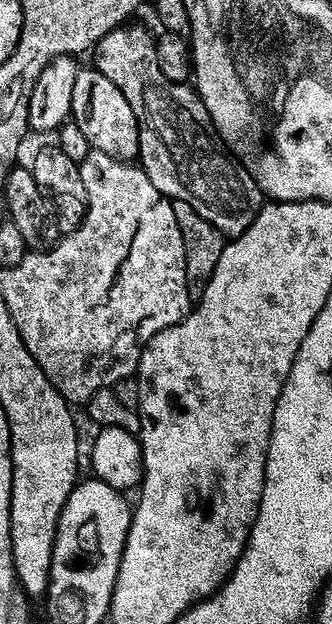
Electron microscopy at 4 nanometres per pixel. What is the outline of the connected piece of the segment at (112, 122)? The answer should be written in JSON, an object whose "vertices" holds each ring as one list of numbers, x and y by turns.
{"vertices":[[90,67,79,70,74,85,71,116,92,149,100,150,112,158,133,160,139,154,140,142,139,134,136,135,138,123,134,111,133,102,106,76]]}

